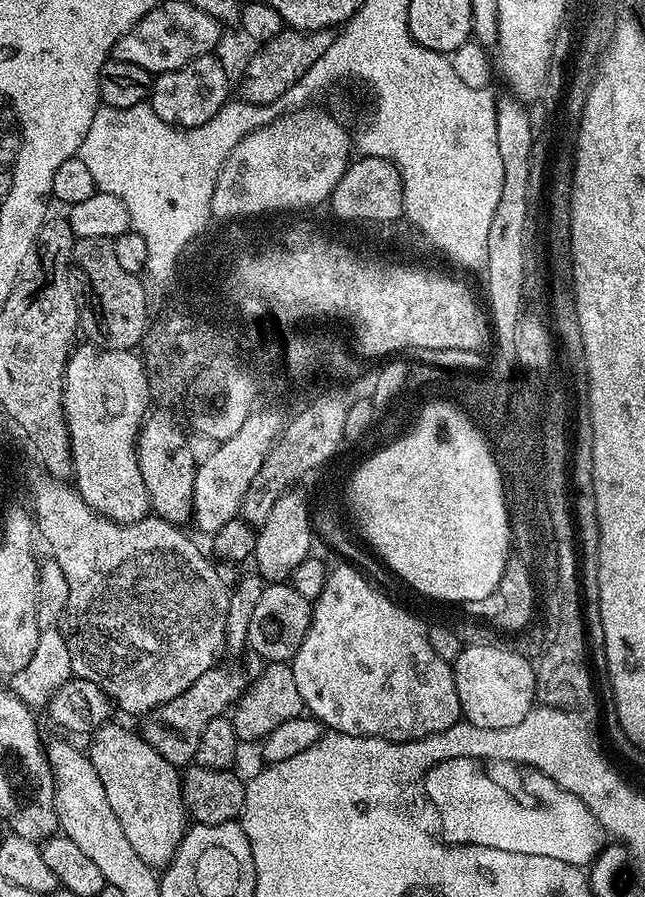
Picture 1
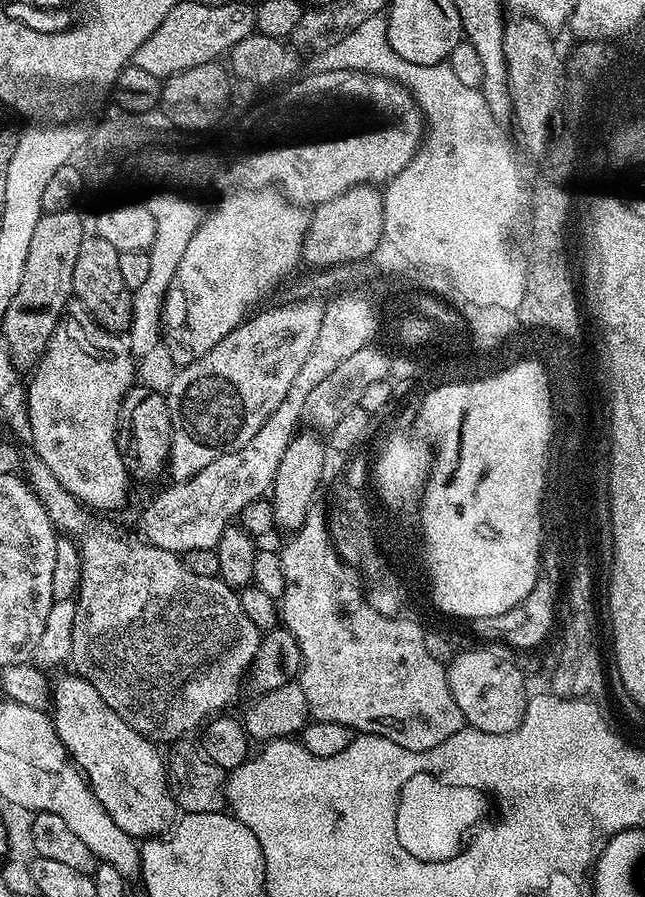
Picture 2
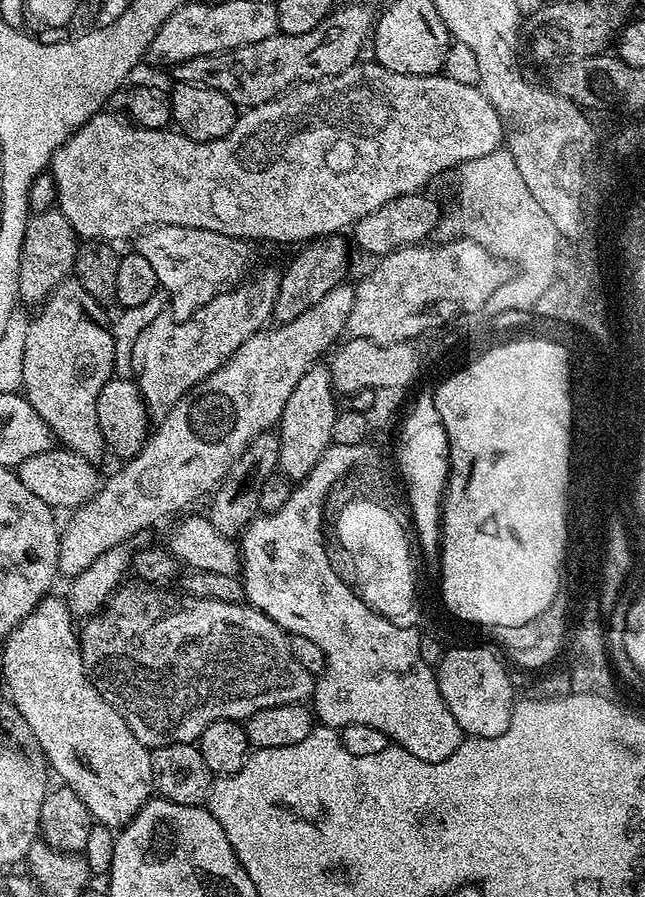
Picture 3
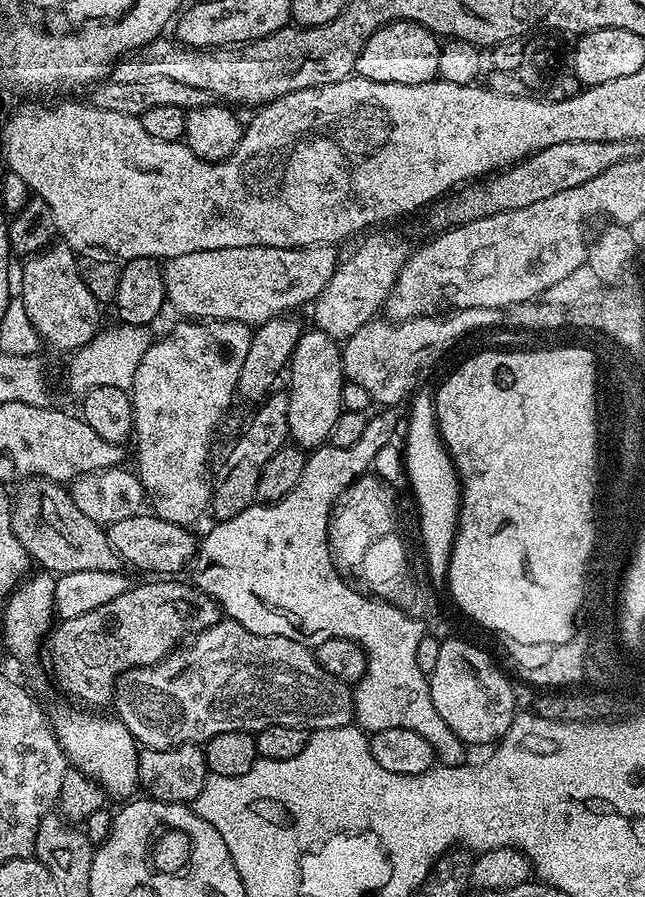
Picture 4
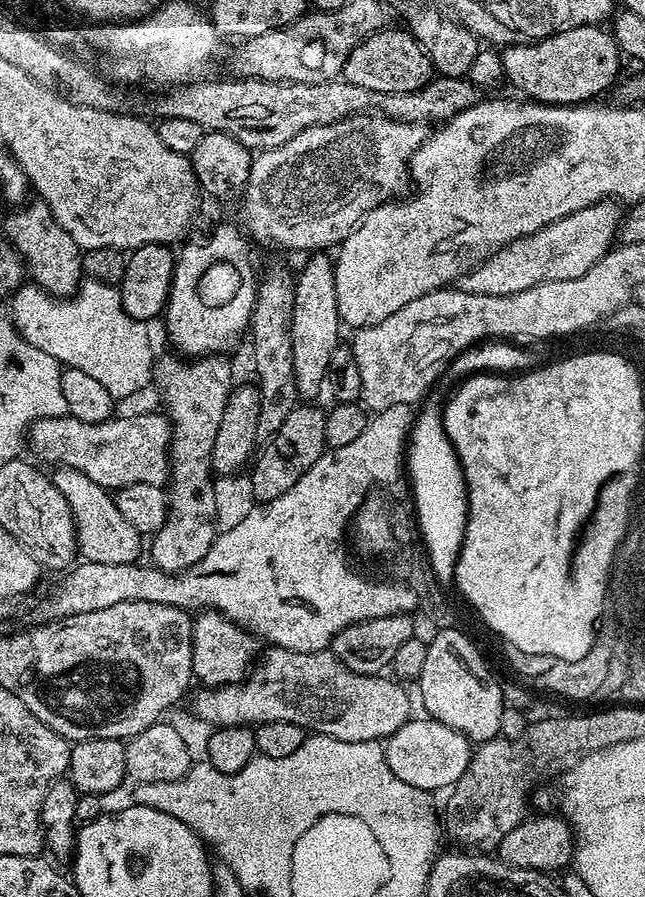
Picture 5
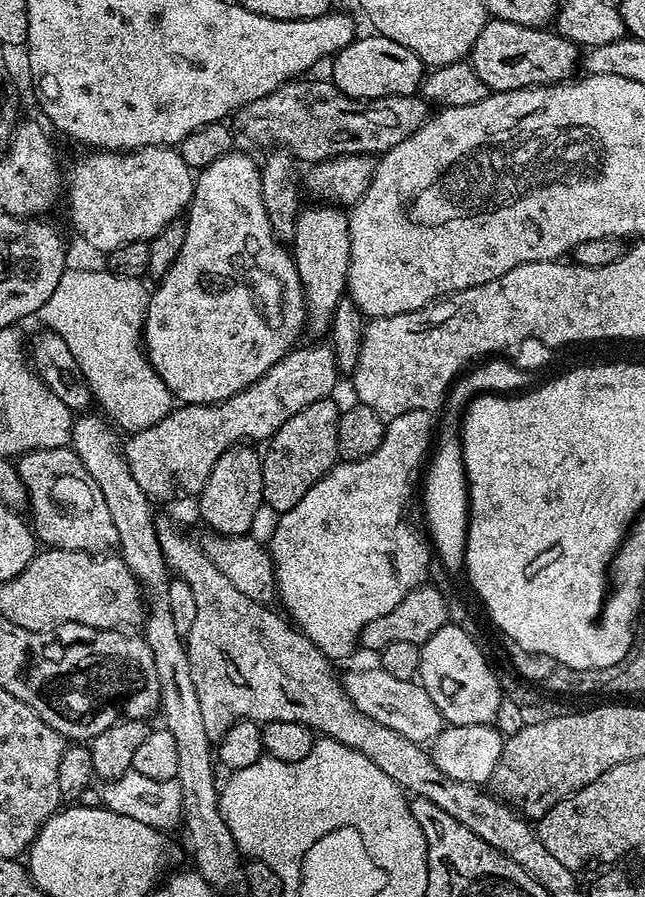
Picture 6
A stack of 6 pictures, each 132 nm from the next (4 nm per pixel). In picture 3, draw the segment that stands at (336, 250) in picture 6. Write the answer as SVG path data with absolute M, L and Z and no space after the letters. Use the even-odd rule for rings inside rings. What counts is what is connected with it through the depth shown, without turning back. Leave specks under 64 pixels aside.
M317 362L306 374L302 374L298 386L294 386L294 394L286 401L286 410L282 410L278 425L278 468L283 475L293 482L299 482L314 470L318 458L332 444L334 434L334 418L338 411L337 393L332 386L332 374L328 364Z

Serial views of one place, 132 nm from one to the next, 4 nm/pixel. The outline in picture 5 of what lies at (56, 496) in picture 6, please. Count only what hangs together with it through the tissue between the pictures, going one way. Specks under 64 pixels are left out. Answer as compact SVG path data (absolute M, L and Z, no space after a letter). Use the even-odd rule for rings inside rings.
M57 467L51 477L54 486L58 486L62 498L66 498L70 506L70 514L76 527L78 552L87 563L102 562L106 566L122 566L135 564L141 559L142 533L119 513L113 493L109 489L98 486L98 482L90 482L86 474L73 468Z

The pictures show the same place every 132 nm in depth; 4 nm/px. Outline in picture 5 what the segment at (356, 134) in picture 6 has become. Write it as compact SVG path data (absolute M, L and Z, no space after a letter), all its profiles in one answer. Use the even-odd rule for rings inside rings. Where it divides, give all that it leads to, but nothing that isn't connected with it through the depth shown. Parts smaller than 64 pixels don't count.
M437 75L416 92L366 90L366 86L354 86L343 78L326 82L212 79L169 87L160 94L165 96L157 98L152 108L153 114L156 118L190 118L198 122L205 132L230 134L230 138L242 142L242 146L250 150L263 150L290 142L290 138L302 134L302 130L338 122L353 114L373 112L398 120L409 120L412 124L432 126L470 110L470 106L480 103L484 98L483 91L462 76Z

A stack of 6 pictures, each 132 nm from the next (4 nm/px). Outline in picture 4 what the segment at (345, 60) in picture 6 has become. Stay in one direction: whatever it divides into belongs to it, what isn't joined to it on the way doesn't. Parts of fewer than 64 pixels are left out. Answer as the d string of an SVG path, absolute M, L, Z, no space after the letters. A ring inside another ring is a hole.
M395 20L368 39L362 54L358 54L355 75L370 78L370 82L398 82L406 86L430 82L440 75L438 58L441 47L436 33L429 28L409 20Z

